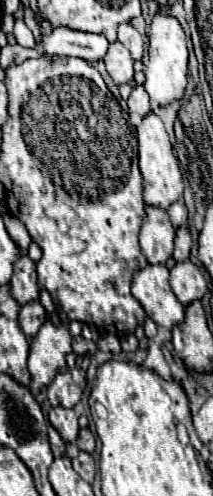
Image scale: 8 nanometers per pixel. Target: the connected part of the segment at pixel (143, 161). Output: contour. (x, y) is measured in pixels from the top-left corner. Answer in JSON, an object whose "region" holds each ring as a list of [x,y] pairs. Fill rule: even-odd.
{"region":[[[149,111],[143,117],[141,125],[137,127],[137,141],[139,141],[139,169],[143,175],[145,203],[153,207],[169,209],[169,205],[175,203],[183,195],[183,177],[181,177],[179,161],[173,155],[173,147],[165,131],[165,125],[153,111]]]}

